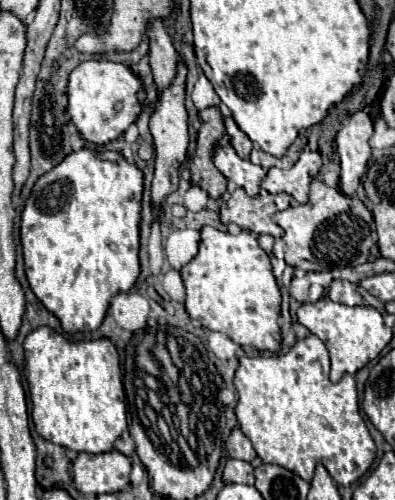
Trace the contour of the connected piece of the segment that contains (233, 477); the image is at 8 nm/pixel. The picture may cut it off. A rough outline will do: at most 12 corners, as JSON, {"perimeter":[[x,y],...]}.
{"perimeter":[[229,458],[223,470],[225,482],[253,484],[253,466]]}

